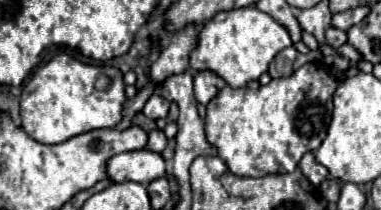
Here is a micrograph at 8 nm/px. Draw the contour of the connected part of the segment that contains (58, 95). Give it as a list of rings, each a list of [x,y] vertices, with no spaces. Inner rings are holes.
[[[59,53],[49,63],[39,67],[25,83],[21,93],[21,121],[25,133],[35,141],[55,145],[93,129],[115,127],[121,121],[123,103],[125,85],[119,69],[83,65],[73,57]]]

